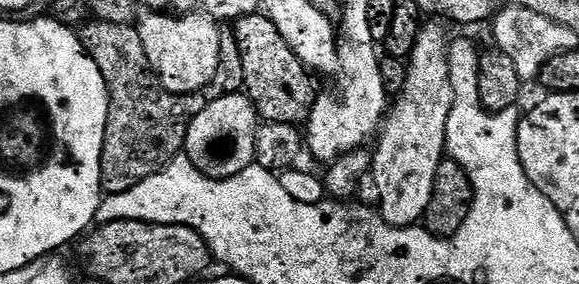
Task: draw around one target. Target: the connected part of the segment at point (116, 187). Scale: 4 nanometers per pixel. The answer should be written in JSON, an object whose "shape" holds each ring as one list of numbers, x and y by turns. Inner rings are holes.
{"shape":[[88,21,79,28,80,44,98,65,108,86,108,124,100,158,100,190,105,196,126,193,146,177,154,177,184,150,190,121,210,102,204,93,175,95,165,91,148,66,142,37,132,25]]}

